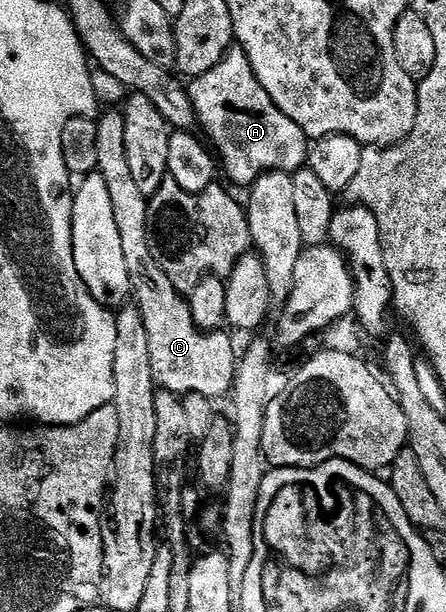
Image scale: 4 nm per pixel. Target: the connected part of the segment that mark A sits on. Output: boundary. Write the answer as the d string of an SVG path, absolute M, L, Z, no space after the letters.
M229 50L210 72L191 83L190 93L199 129L204 129L203 137L210 143L230 181L248 188L264 173L272 170L291 172L307 163L310 140L302 128L270 100L266 88L258 84L258 76L254 76L254 68L250 68L244 50Z

